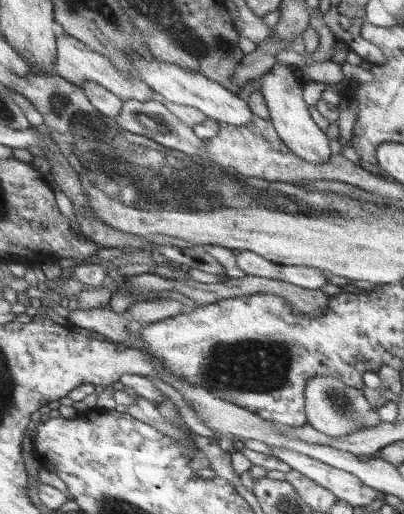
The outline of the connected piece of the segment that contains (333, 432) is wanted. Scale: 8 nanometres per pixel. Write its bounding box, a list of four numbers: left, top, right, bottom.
[303,376,381,438]

